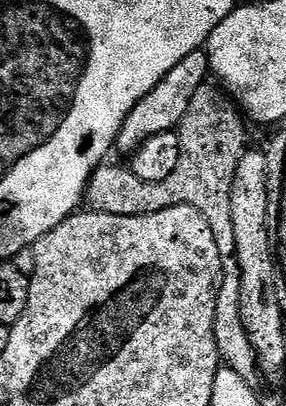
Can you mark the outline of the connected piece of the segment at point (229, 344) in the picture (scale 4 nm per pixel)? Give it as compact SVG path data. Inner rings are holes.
M205 84L194 92L190 108L182 116L178 127L182 156L178 156L178 168L158 184L134 184L131 169L124 166L102 164L90 176L84 190L84 202L93 214L110 216L146 216L162 212L171 206L192 206L210 224L218 240L218 252L224 259L224 275L220 278L218 300L214 304L214 344L218 348L221 363L227 369L238 372L246 384L253 388L261 385L260 369L250 338L242 325L242 284L234 244L234 212L230 208L230 188L234 184L234 172L249 145L244 131L246 118L235 101L219 85Z

